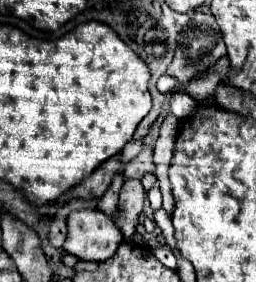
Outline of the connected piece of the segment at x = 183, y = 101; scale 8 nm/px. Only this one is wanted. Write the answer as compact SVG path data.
M175 90L173 98L171 98L171 110L169 112L177 118L185 118L193 110L195 110L195 100L189 94L185 94L183 90Z

